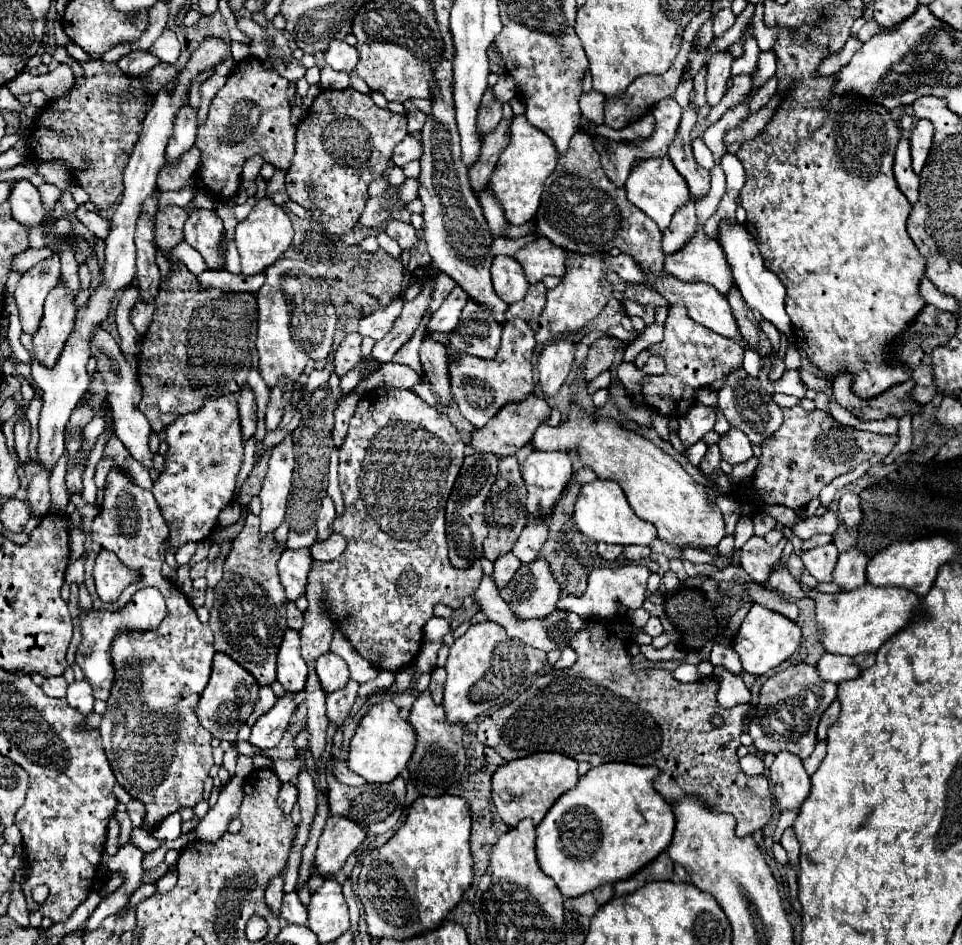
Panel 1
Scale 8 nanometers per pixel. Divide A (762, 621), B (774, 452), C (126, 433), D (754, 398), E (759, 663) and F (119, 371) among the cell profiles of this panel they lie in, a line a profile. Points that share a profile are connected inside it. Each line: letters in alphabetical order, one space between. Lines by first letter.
A E
B
C F
D

